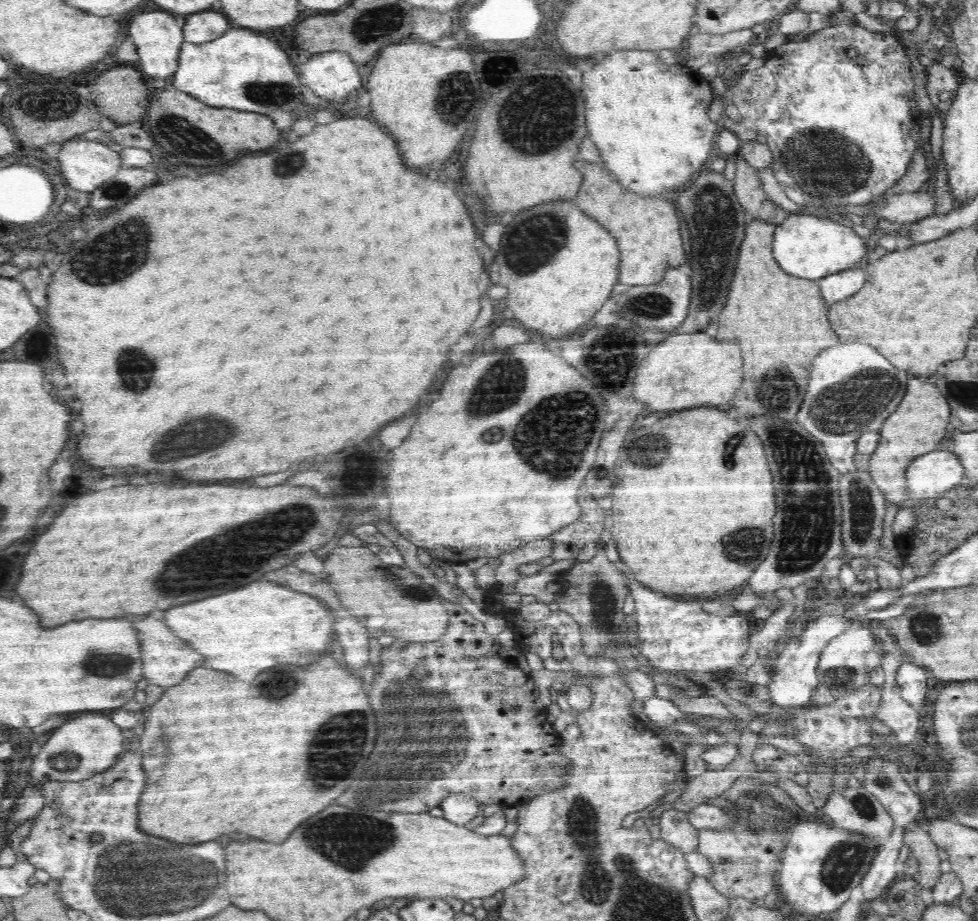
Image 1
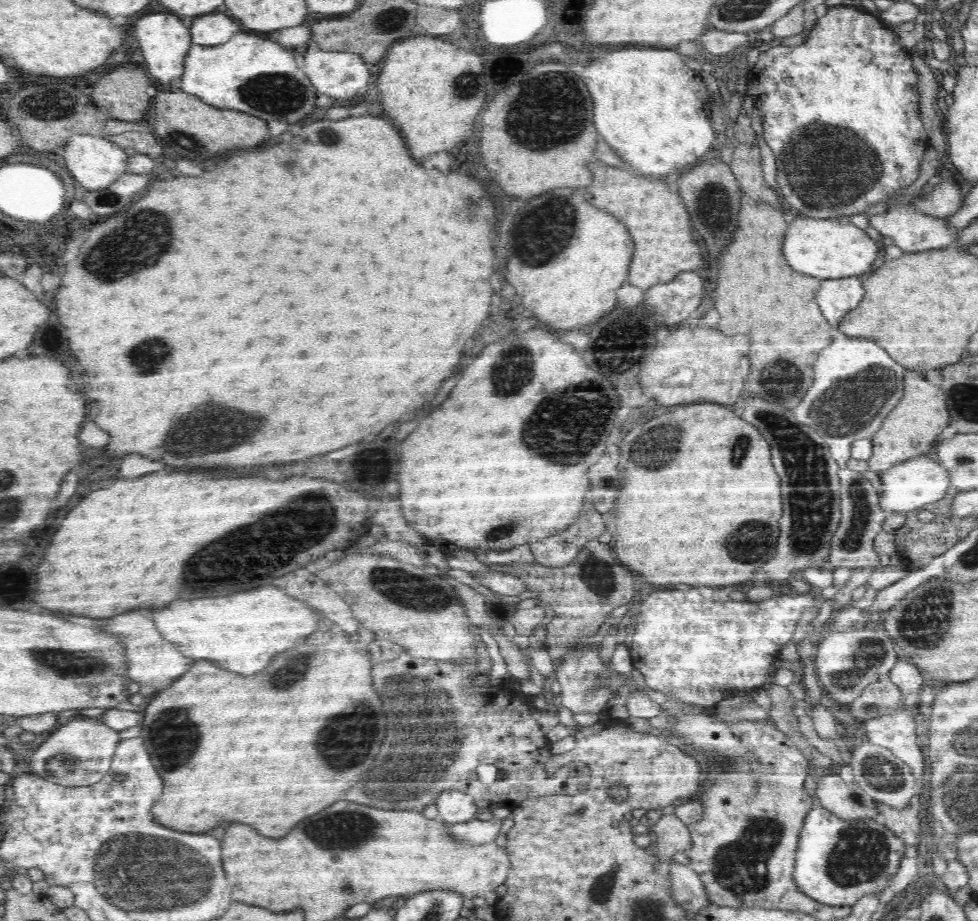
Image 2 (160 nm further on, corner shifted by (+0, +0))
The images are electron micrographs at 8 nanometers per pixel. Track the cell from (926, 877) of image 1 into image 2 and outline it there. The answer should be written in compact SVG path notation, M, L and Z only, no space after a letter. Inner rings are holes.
M876 802L876 810L881 821L894 832L898 839L906 845L915 845L920 842L920 816L918 807L908 805L897 809L887 804Z

